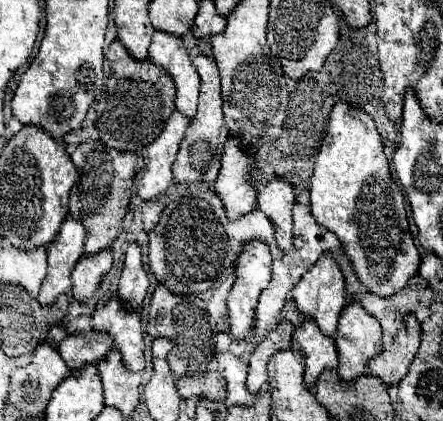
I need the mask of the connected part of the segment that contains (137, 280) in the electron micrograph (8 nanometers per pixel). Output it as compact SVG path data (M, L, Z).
M131 243L125 253L123 271L119 277L119 299L131 305L133 309L141 307L145 295L149 289L149 277L145 273L143 261L141 261L141 247L137 243Z

